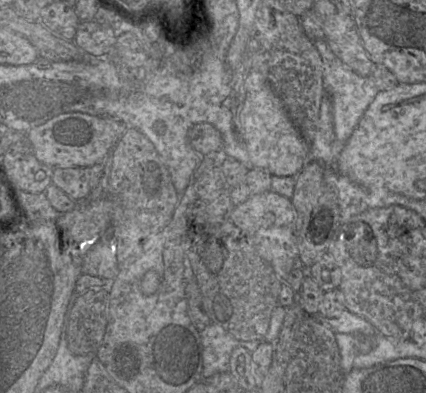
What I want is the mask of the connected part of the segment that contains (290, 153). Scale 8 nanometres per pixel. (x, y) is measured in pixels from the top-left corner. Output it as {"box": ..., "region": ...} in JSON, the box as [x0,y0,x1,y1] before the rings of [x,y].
{"box":[235,70,309,176],"region":[[[251,70],[245,79],[245,99],[242,106],[235,108],[236,125],[240,139],[244,142],[252,167],[263,168],[271,175],[293,176],[302,171],[309,162],[309,142],[292,122],[288,113],[267,78],[260,72]]]}

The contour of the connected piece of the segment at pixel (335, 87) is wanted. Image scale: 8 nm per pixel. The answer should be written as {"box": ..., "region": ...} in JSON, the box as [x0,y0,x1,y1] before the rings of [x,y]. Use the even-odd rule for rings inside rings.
{"box":[314,39,380,142],"region":[[[318,39],[314,44],[323,62],[323,84],[332,102],[334,132],[340,142],[346,142],[380,90],[372,76],[360,76],[335,56],[325,39]]]}

